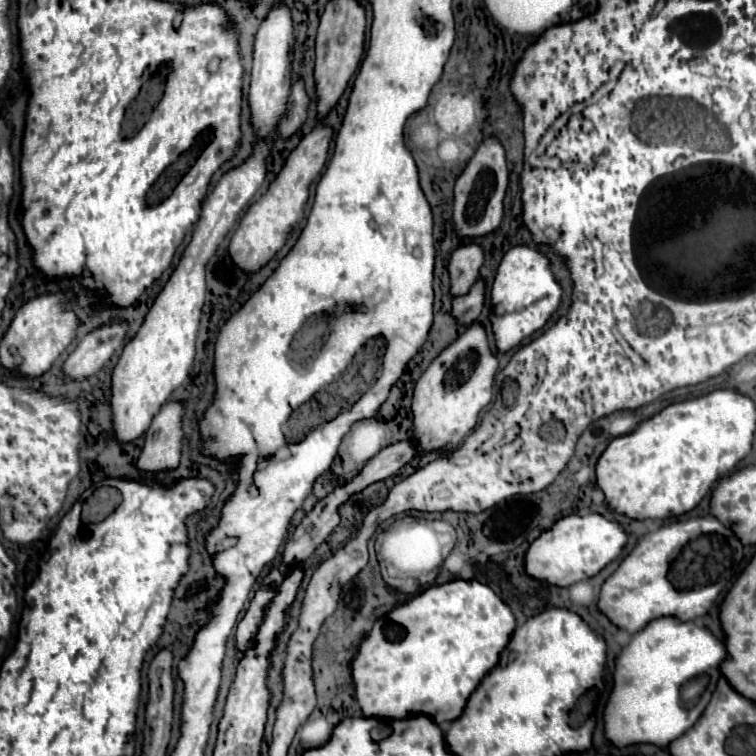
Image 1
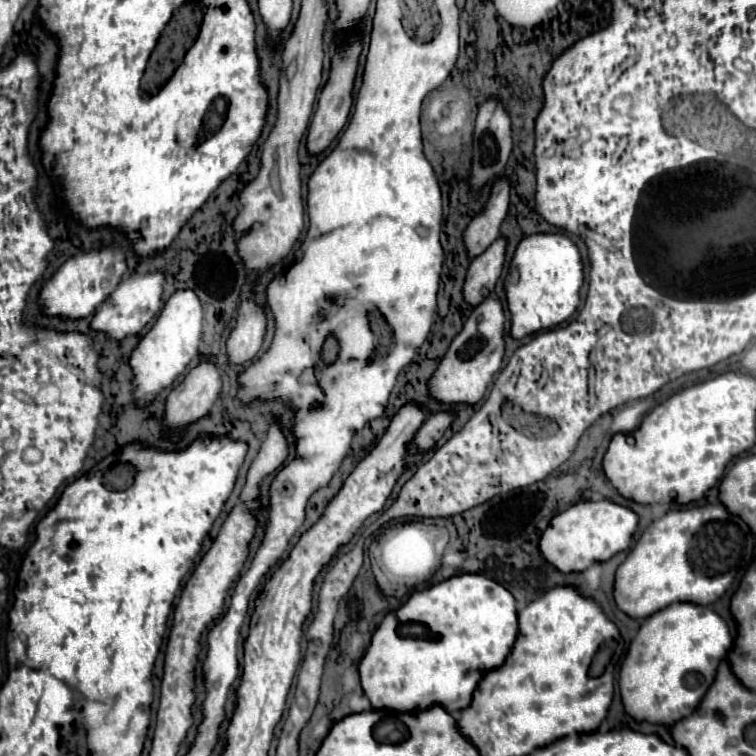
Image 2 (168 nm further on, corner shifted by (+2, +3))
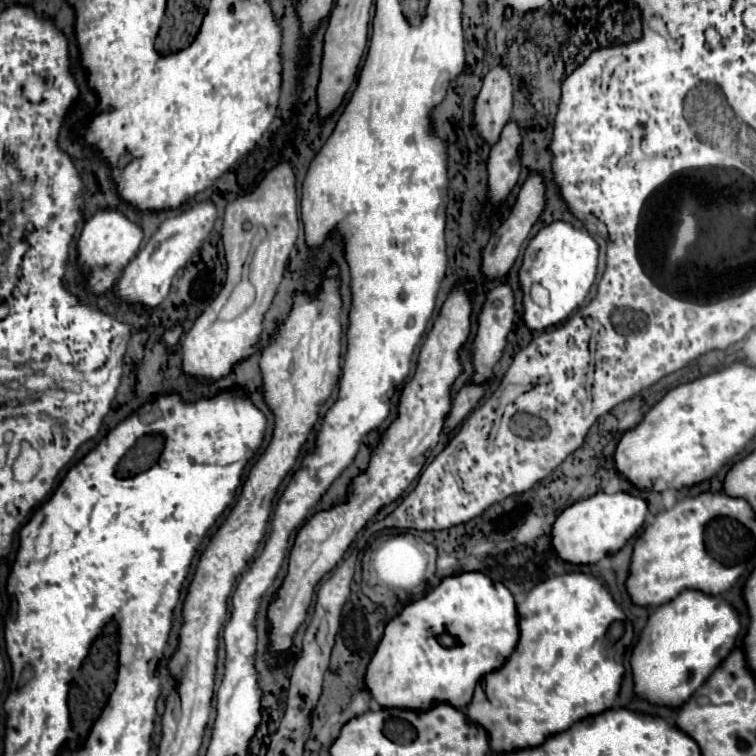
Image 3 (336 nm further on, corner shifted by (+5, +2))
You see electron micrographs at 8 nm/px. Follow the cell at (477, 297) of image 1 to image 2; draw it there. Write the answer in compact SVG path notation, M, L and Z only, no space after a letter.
M495 240L481 256L471 260L467 278L463 284L463 298L469 306L479 306L495 288L505 262L505 240Z

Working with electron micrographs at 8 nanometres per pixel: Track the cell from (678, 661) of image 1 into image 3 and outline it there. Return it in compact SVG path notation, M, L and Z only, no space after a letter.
M686 589L650 615L630 657L634 691L656 705L680 707L728 657L740 633L740 619L724 597Z

